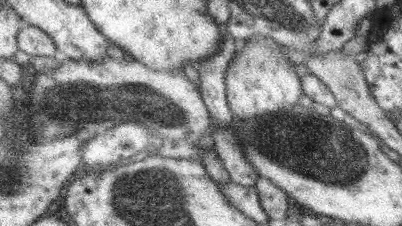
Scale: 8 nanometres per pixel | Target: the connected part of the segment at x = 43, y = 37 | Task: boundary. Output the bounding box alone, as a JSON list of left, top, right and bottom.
[18,24,65,61]

